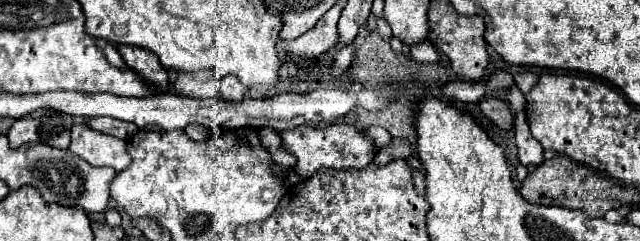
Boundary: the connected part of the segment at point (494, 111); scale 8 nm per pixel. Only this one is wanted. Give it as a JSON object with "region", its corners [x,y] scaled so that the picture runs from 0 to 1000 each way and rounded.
{"region":[[[763,402],[763,411],[756,411],[756,419],[750,427],[750,452],[753,452],[753,469],[756,469],[772,519],[788,527],[791,544],[800,527],[803,485],[800,485],[797,444],[794,444],[791,419],[784,419],[784,411],[772,411],[772,402]]]}

